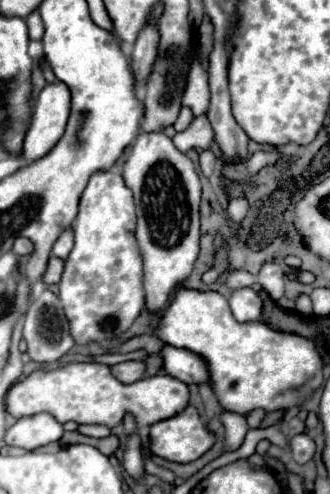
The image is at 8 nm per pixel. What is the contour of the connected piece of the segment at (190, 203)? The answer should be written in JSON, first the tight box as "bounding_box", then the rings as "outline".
{"bounding_box":[123,132,201,312],"outline":[[[141,132],[123,166],[125,186],[135,196],[137,242],[143,252],[147,310],[159,312],[173,292],[185,284],[199,256],[199,200],[201,180],[193,162],[179,152],[163,132]]]}

